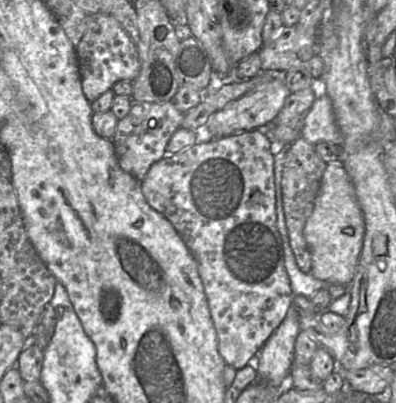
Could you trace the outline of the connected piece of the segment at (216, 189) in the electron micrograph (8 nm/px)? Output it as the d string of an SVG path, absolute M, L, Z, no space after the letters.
M252 130L217 139L199 140L193 146L174 155L166 155L155 162L141 181L141 190L148 204L172 223L195 258L216 329L219 353L225 363L237 371L255 360L266 340L286 317L294 296L285 269L282 238L277 228L274 184L275 147L276 145L270 140L265 130Z

